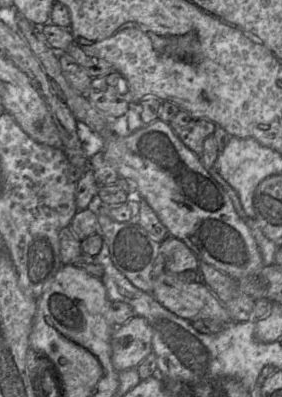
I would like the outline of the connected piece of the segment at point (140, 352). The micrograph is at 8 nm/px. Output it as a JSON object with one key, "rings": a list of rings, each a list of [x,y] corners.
{"rings":[[[134,316],[117,326],[111,337],[111,359],[115,370],[122,372],[137,368],[141,361],[153,351],[152,337],[150,324],[141,316]]]}

